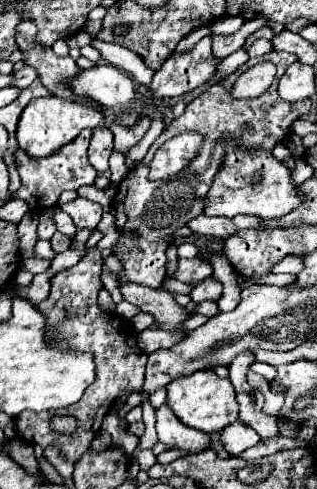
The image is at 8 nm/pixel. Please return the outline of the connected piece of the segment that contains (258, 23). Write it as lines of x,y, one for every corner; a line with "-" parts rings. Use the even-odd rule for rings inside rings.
255,18
255,20
247,20
237,32
233,34
213,34
213,54
217,54
217,58
227,58
231,52
239,50
245,40
257,32
261,26
265,26
269,20
267,18

